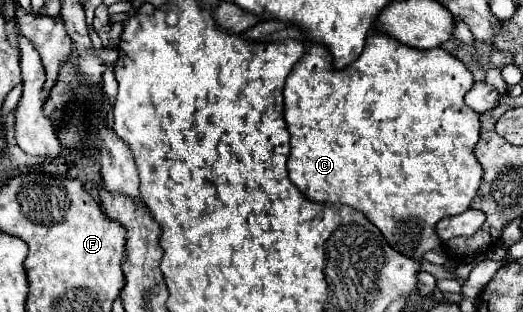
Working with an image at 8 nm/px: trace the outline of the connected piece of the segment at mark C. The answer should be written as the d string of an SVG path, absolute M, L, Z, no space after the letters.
M370 34L366 40L366 46L356 62L352 62L344 70L334 70L332 68L332 58L326 52L326 48L320 48L318 44L312 44L310 50L296 62L292 68L290 76L286 78L284 84L284 120L290 132L290 156L288 156L288 176L290 180L298 186L298 190L312 202L328 202L328 204L346 204L356 210L360 210L388 240L388 244L398 250L404 256L422 260L422 256L430 250L436 250L442 246L440 236L436 234L436 224L442 218L462 214L464 210L470 208L470 202L476 196L476 190L480 188L482 180L482 166L474 156L474 146L478 144L480 138L480 118L472 108L464 104L464 96L472 90L474 76L472 72L452 54L448 54L442 48L434 50L414 50L410 46L404 46L396 42L394 38L380 36L380 34Z

